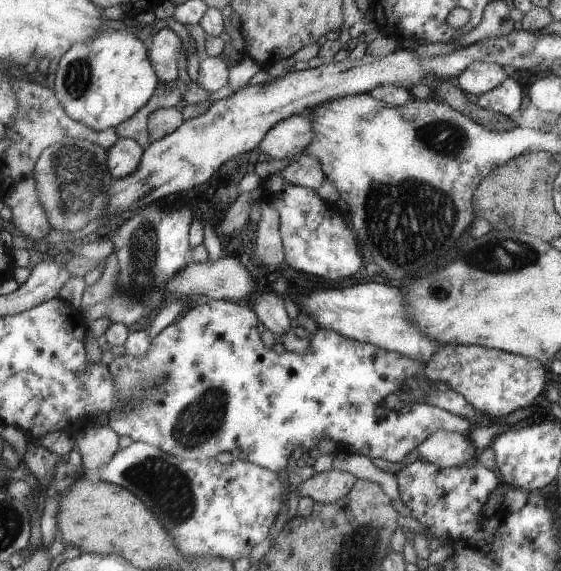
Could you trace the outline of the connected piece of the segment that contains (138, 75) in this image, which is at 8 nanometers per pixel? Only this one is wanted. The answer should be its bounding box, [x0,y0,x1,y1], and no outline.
[54,27,159,131]

